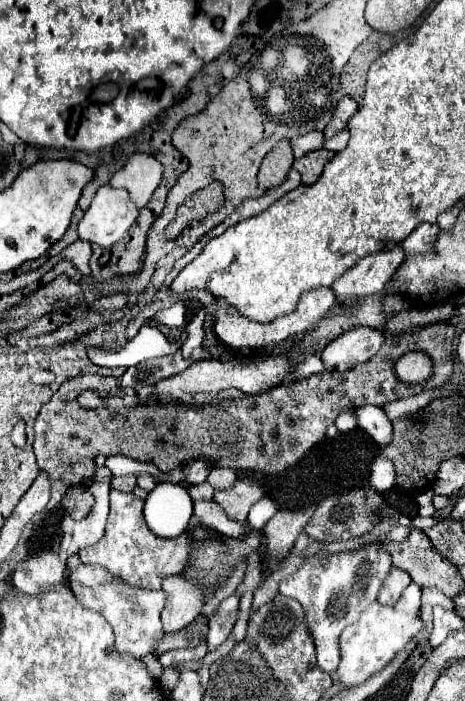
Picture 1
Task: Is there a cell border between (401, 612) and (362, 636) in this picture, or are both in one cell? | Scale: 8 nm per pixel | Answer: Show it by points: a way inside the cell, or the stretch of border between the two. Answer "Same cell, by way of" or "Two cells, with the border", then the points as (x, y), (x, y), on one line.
Same cell, by way of (382, 628)

